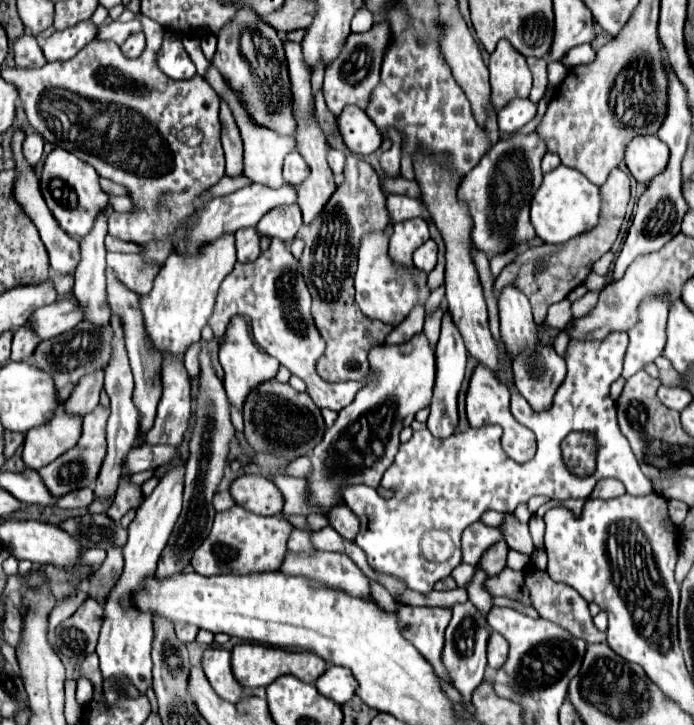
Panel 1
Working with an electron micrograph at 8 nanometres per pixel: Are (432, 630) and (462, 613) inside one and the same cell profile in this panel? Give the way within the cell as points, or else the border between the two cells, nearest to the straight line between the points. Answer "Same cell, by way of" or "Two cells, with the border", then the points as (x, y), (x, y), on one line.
Two cells, with the border (452, 609), (452, 618), (444, 633), (444, 663), (445, 666), (449, 669), (449, 674), (452, 676), (452, 684)

